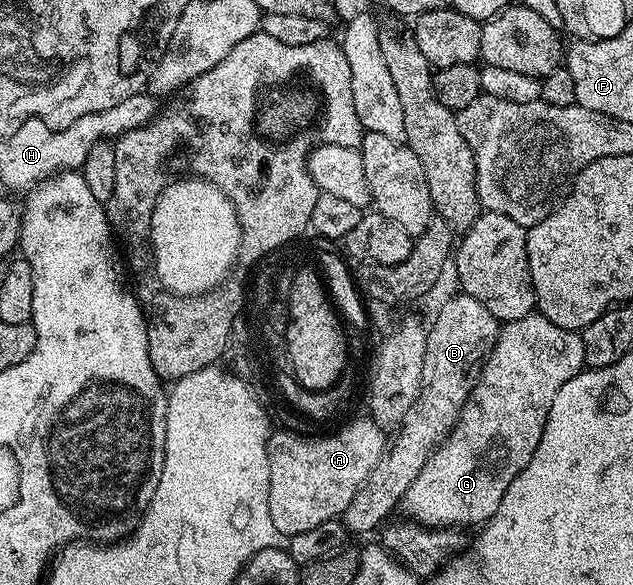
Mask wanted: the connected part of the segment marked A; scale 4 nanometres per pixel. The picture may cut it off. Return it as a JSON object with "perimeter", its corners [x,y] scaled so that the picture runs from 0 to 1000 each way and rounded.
{"perimeter":[[[585,715],[555,718],[524,745],[471,745],[430,737],[422,749],[425,885],[444,913],[463,918],[507,892],[540,884],[608,771],[607,733]]]}

